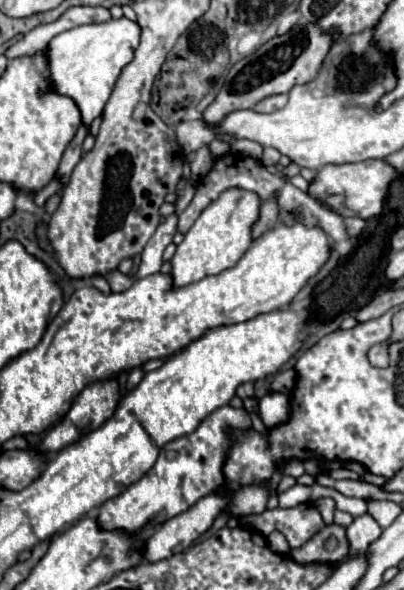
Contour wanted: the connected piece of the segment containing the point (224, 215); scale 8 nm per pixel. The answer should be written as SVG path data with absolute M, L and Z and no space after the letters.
M230 187L212 201L200 217L194 221L190 231L184 235L184 241L176 247L172 257L172 277L174 285L182 287L194 281L200 281L208 275L218 275L238 263L238 257L246 251L246 245L252 241L252 227L260 217L260 197L254 191L244 191L240 187Z

